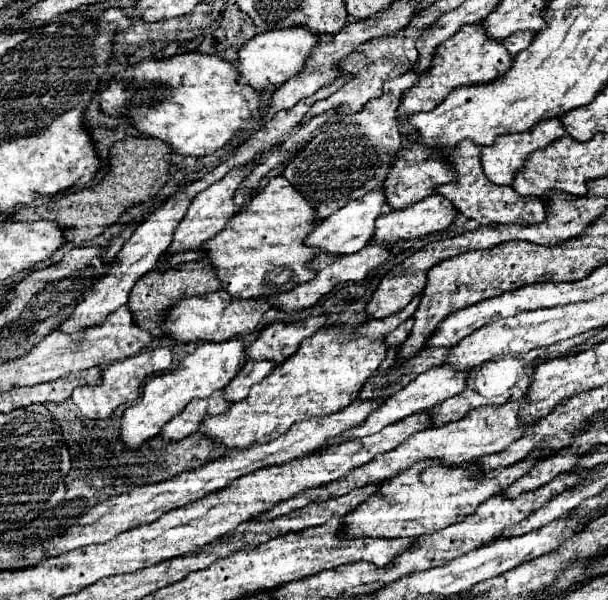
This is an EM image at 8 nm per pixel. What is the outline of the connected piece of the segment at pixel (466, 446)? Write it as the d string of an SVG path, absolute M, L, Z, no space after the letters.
M508 401L508 403L500 405L500 407L480 407L480 409L474 409L472 413L468 413L466 417L462 417L458 421L450 421L450 423L446 423L442 427L436 427L436 429L418 431L412 437L408 437L406 441L402 441L396 449L374 457L366 465L362 465L358 469L352 469L348 475L344 475L344 477L340 477L340 479L336 479L336 481L332 481L328 485L306 489L306 491L298 493L296 497L290 497L286 501L276 503L266 513L260 513L258 517L254 517L254 521L276 519L276 517L288 515L288 513L292 513L296 509L302 509L308 503L314 503L314 501L320 503L320 501L326 501L326 499L332 499L332 497L346 495L356 487L386 481L388 477L396 475L398 471L408 469L410 465L414 465L418 461L424 461L424 459L438 459L438 461L444 461L446 465L462 465L462 463L470 463L470 461L474 461L478 457L484 457L484 455L500 453L502 449L512 445L526 431L526 427L518 423L518 409L520 409L520 401Z

